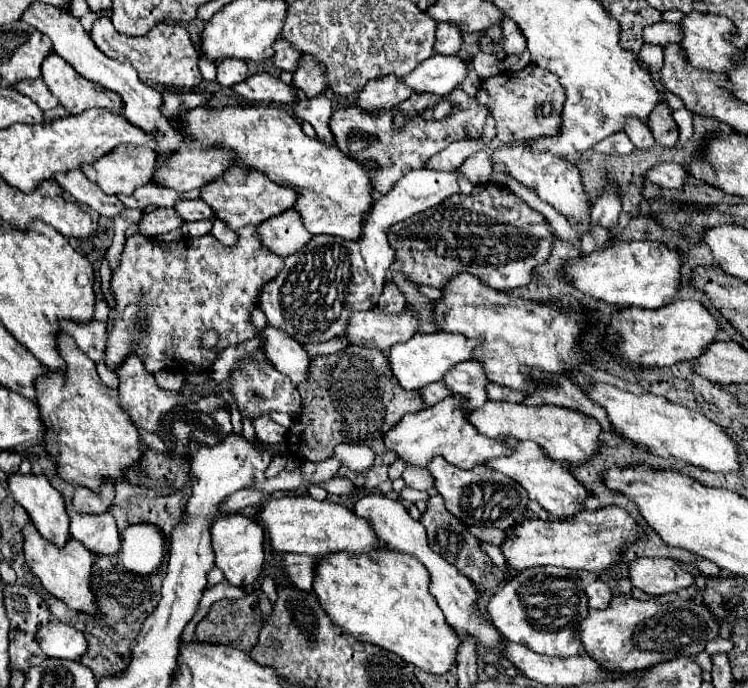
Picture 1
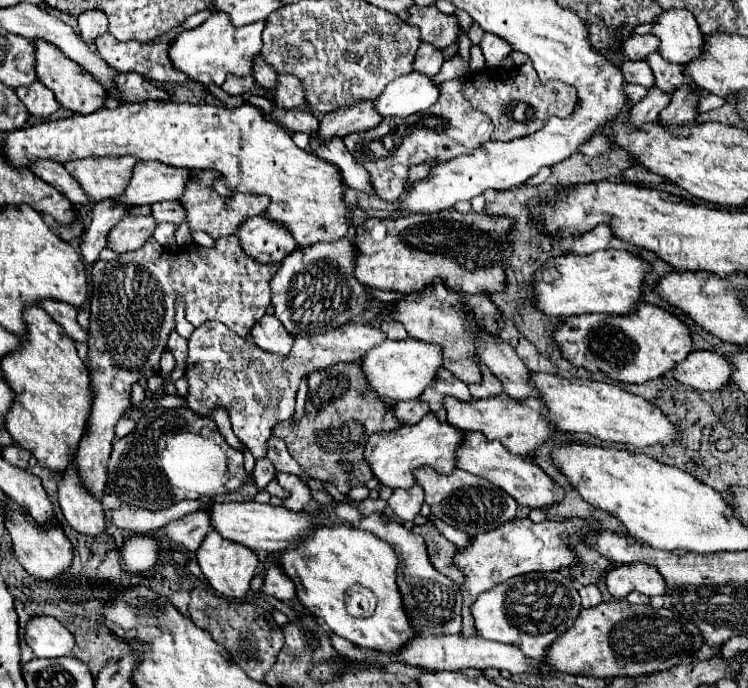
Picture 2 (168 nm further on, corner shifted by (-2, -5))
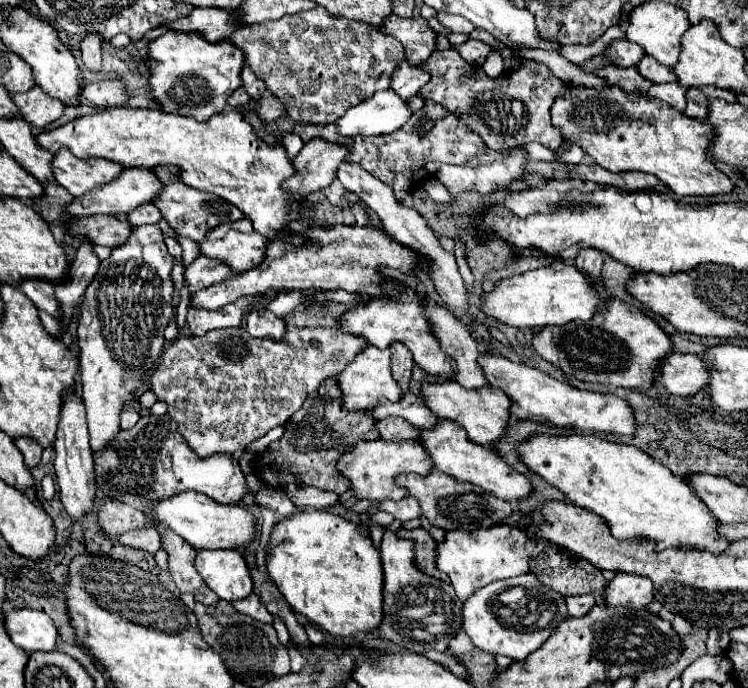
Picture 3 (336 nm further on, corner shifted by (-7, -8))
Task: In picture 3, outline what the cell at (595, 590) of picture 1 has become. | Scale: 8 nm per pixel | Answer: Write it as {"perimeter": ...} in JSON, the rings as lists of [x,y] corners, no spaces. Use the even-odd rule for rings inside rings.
{"perimeter":[[[577,595],[567,597],[567,609],[571,617],[583,617],[595,605],[595,595]]]}

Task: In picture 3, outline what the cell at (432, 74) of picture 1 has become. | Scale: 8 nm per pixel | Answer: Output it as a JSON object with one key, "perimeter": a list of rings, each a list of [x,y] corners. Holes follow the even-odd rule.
{"perimeter":[[[391,89],[377,91],[371,99],[351,107],[339,121],[339,133],[347,137],[355,135],[385,135],[393,133],[411,117],[411,107],[401,97],[395,97]]]}

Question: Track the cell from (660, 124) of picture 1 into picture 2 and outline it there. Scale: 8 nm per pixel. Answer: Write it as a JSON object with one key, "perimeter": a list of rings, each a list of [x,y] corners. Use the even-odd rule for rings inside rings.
{"perimeter":[[[680,86],[672,94],[670,106],[662,112],[660,122],[664,124],[692,124],[698,116],[698,100],[702,98],[702,90],[698,86]]]}

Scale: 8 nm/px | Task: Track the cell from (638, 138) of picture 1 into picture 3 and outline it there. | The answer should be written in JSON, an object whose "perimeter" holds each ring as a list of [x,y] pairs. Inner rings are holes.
{"perimeter":[[[661,83],[661,85],[651,85],[651,89],[647,91],[647,97],[667,99],[671,107],[675,107],[677,111],[685,111],[685,105],[687,105],[685,93],[687,93],[687,87],[679,83]]]}

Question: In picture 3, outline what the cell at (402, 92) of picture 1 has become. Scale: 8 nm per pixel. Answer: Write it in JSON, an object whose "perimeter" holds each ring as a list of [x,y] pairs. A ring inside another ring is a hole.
{"perimeter":[[[321,137],[311,139],[293,159],[297,173],[291,179],[287,179],[283,187],[303,195],[325,189],[335,179],[337,165],[343,163],[349,153],[351,149],[347,145],[329,143]]]}

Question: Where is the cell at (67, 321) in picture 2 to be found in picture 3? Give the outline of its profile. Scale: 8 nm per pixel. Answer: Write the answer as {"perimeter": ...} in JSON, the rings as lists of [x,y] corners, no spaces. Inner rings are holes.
{"perimeter":[[[23,281],[21,283],[21,291],[37,305],[37,309],[47,311],[53,317],[63,317],[61,313],[61,305],[57,301],[57,297],[53,295],[53,285],[47,281]]]}

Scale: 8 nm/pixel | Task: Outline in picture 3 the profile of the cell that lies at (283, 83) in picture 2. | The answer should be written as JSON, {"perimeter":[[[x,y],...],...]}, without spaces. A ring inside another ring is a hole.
{"perimeter":[[[265,91],[263,97],[261,97],[261,101],[259,101],[257,115],[259,115],[263,121],[275,121],[275,119],[279,119],[283,113],[285,113],[285,109],[283,109],[283,103],[279,101],[279,97],[275,97],[271,91]]]}

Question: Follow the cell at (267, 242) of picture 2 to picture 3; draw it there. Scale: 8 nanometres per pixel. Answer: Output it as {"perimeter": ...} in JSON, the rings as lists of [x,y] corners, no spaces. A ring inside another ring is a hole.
{"perimeter":[[[239,219],[211,229],[199,247],[203,255],[221,259],[235,271],[243,271],[259,265],[259,257],[263,257],[263,249],[267,249],[267,237],[257,233],[249,219]]]}

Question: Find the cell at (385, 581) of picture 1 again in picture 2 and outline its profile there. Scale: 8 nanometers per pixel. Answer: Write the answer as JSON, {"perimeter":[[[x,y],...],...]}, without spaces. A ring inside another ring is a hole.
{"perimeter":[[[320,524],[296,548],[280,552],[280,566],[294,582],[302,606],[310,614],[322,618],[334,634],[354,642],[356,646],[392,652],[414,636],[396,586],[398,558],[394,550],[374,534],[348,524]],[[352,584],[370,588],[378,598],[376,612],[370,618],[354,618],[348,614],[344,596]]]}

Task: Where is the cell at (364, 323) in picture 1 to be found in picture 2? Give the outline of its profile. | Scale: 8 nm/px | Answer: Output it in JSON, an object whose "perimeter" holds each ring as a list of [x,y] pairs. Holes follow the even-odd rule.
{"perimeter":[[[206,322],[188,338],[188,356],[184,378],[188,380],[186,402],[198,416],[212,418],[216,408],[224,408],[230,416],[234,434],[244,442],[256,460],[266,458],[268,438],[276,422],[288,420],[294,414],[296,392],[300,380],[312,374],[314,366],[334,366],[340,362],[360,362],[370,346],[378,346],[386,336],[370,326],[348,322],[340,328],[314,336],[296,336],[290,354],[272,354],[254,344],[254,340],[236,336],[222,322]]]}

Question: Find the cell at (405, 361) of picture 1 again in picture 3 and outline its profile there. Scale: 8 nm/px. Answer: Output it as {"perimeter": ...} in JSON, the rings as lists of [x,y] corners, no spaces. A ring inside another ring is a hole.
{"perimeter":[[[369,345],[363,349],[341,373],[339,373],[339,387],[345,395],[345,407],[351,411],[369,411],[375,409],[381,399],[387,399],[391,403],[399,401],[403,397],[403,391],[399,391],[399,383],[393,379],[391,373],[391,353],[389,349],[379,349],[375,345]]]}

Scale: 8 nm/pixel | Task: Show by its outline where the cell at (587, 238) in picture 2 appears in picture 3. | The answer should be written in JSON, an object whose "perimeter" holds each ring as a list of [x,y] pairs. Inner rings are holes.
{"perimeter":[[[581,249],[579,255],[575,257],[577,269],[581,269],[583,273],[587,273],[591,277],[599,277],[603,261],[605,261],[605,257],[597,249]]]}

